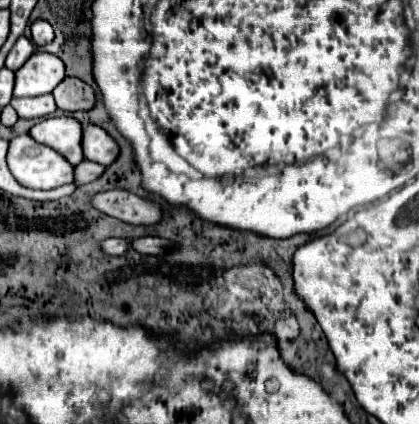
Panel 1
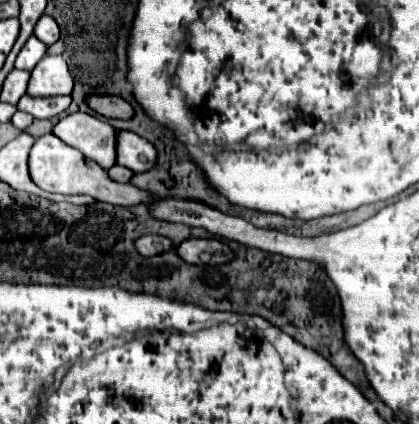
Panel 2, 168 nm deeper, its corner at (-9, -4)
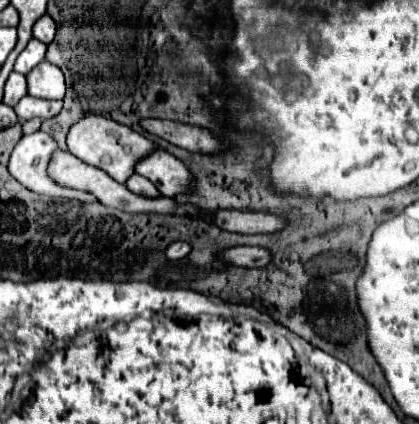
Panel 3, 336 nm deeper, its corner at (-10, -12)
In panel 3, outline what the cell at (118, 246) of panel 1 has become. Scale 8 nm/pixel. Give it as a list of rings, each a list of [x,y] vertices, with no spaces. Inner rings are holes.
[[[174,242],[168,246],[166,250],[166,256],[170,256],[172,260],[178,260],[178,258],[184,258],[190,254],[190,244],[188,242]]]

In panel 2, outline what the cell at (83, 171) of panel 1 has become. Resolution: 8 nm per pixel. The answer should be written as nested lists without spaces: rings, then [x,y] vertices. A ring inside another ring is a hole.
[[[117,164],[113,168],[109,168],[107,174],[109,174],[111,180],[117,180],[117,182],[129,182],[129,178],[133,176],[133,172],[129,168],[123,168],[123,166],[117,166]]]

